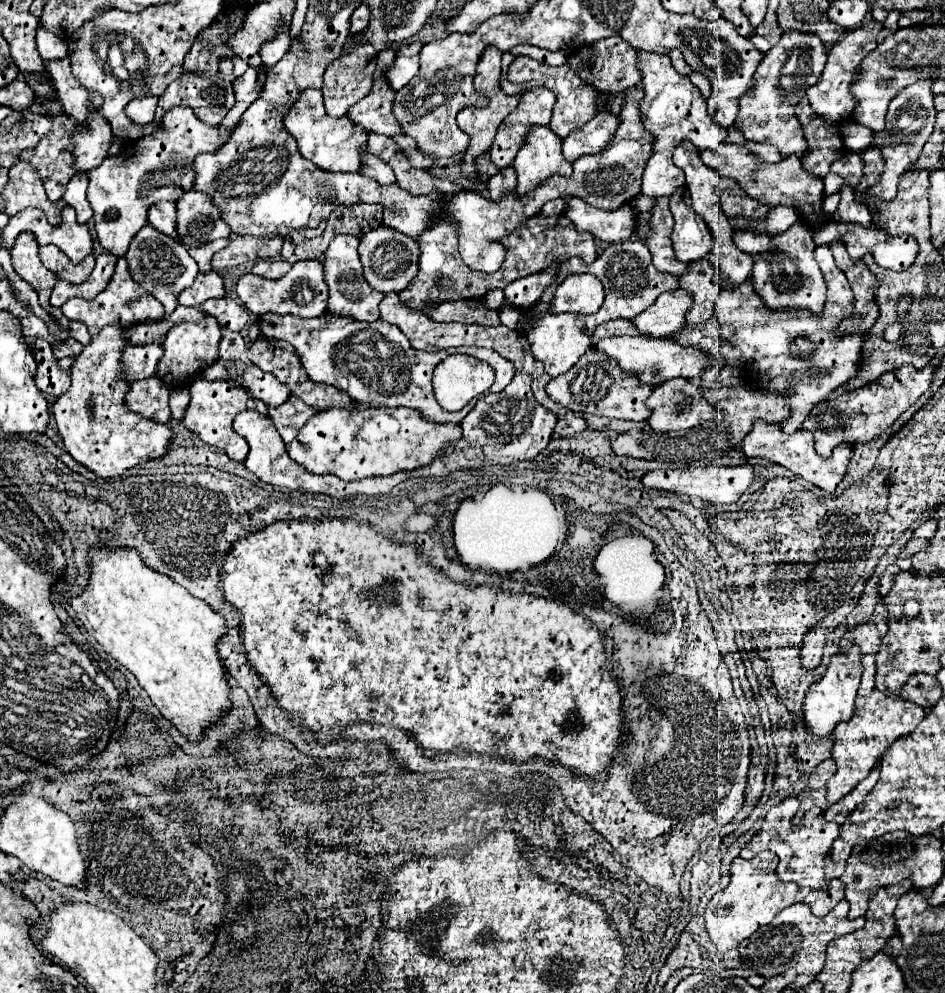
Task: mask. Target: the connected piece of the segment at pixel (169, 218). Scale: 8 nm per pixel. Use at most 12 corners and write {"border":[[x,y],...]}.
{"border":[[160,201],[147,212],[153,228],[179,241],[176,203]]}

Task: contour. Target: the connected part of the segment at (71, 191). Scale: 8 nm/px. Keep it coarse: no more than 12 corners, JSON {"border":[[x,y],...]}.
{"border":[[87,174],[69,180],[63,202],[75,208],[79,224],[91,220]]}

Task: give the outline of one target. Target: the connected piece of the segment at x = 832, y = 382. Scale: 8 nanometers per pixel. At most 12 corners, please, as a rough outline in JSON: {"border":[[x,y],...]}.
{"border":[[829,246],[825,316],[767,312],[751,280],[721,288],[721,336],[755,388],[787,400],[785,434],[857,376],[867,332]]}

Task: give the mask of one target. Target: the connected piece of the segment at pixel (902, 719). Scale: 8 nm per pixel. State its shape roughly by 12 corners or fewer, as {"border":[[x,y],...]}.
{"border":[[873,690],[833,730],[835,804],[881,754],[925,718],[923,708]]}

